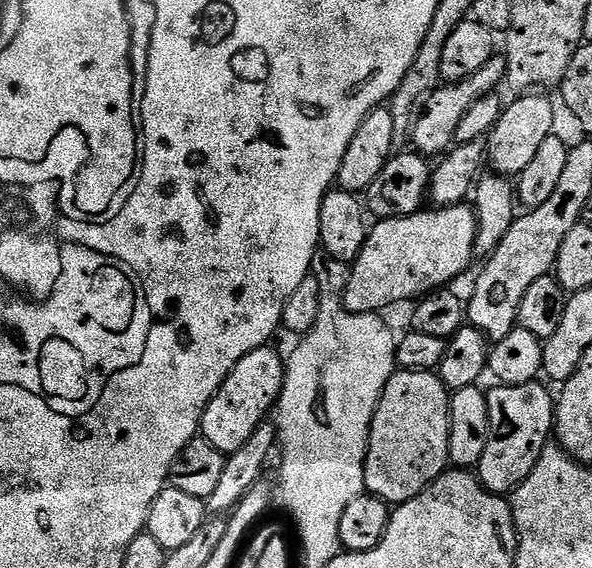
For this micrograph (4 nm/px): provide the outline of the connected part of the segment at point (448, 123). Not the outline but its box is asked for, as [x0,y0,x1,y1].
[410,52,507,156]

